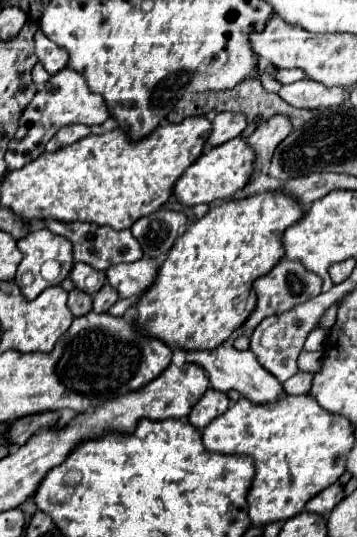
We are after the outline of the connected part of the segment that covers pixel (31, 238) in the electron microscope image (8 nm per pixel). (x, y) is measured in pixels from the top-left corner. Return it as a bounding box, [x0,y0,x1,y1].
[16,228,74,300]

